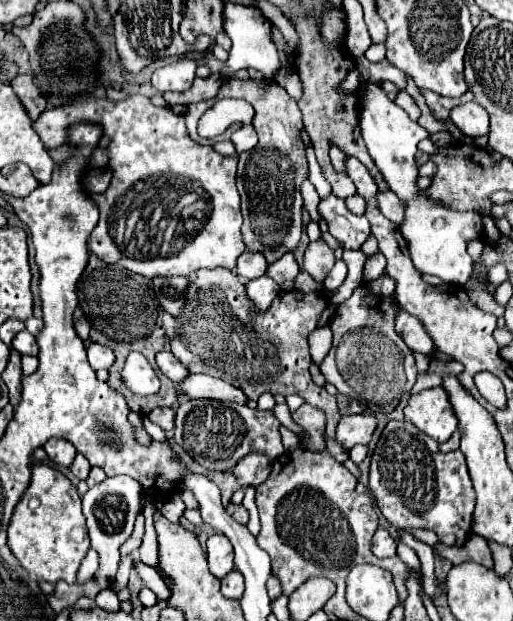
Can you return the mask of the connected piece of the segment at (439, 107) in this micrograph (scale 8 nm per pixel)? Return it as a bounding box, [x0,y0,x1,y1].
[420,90,474,122]

